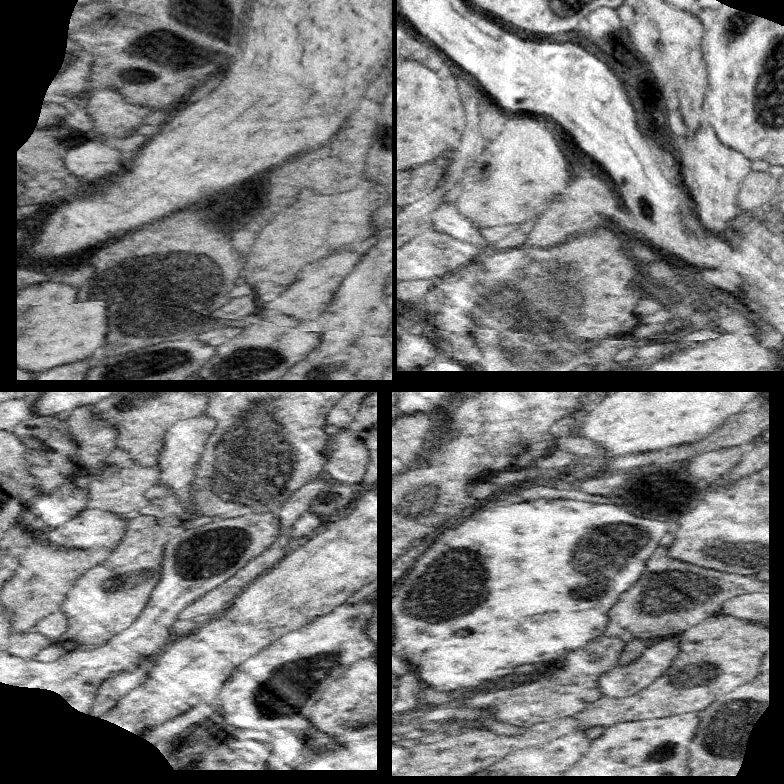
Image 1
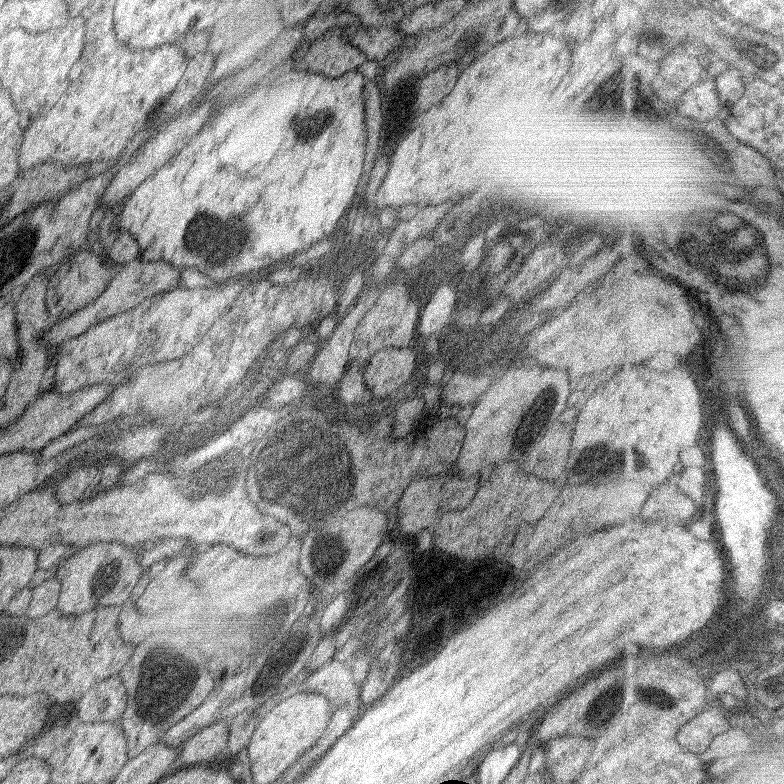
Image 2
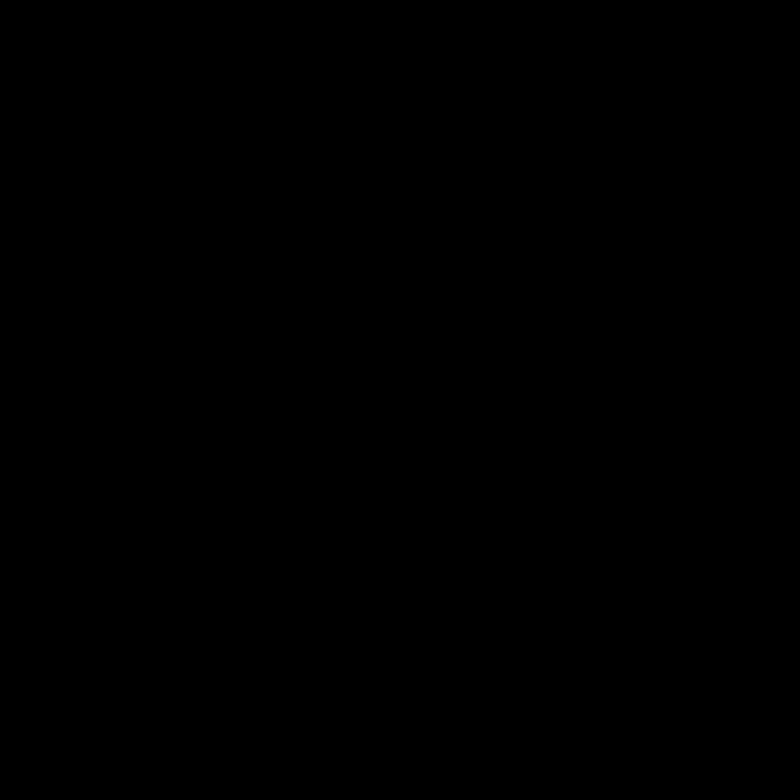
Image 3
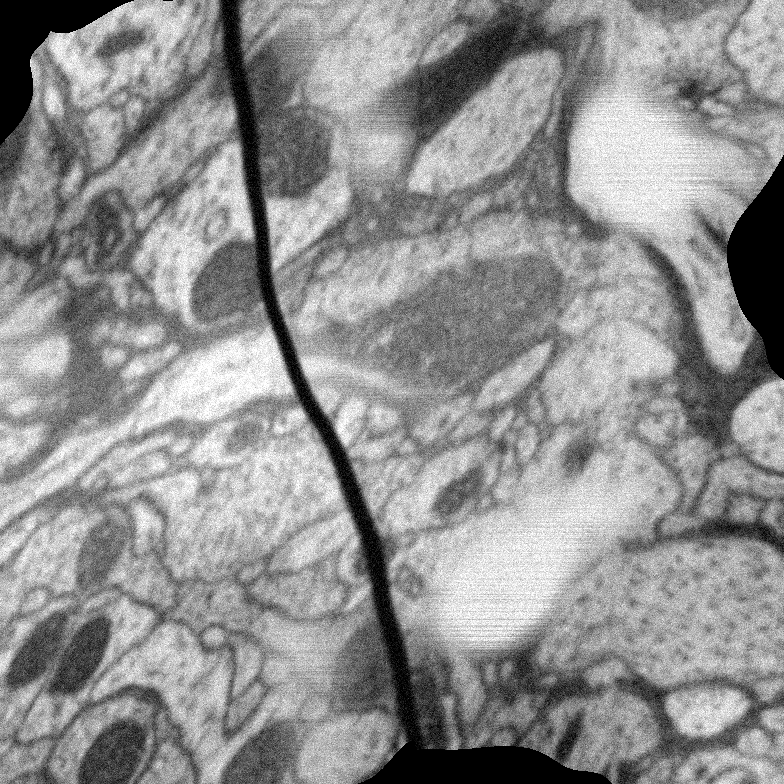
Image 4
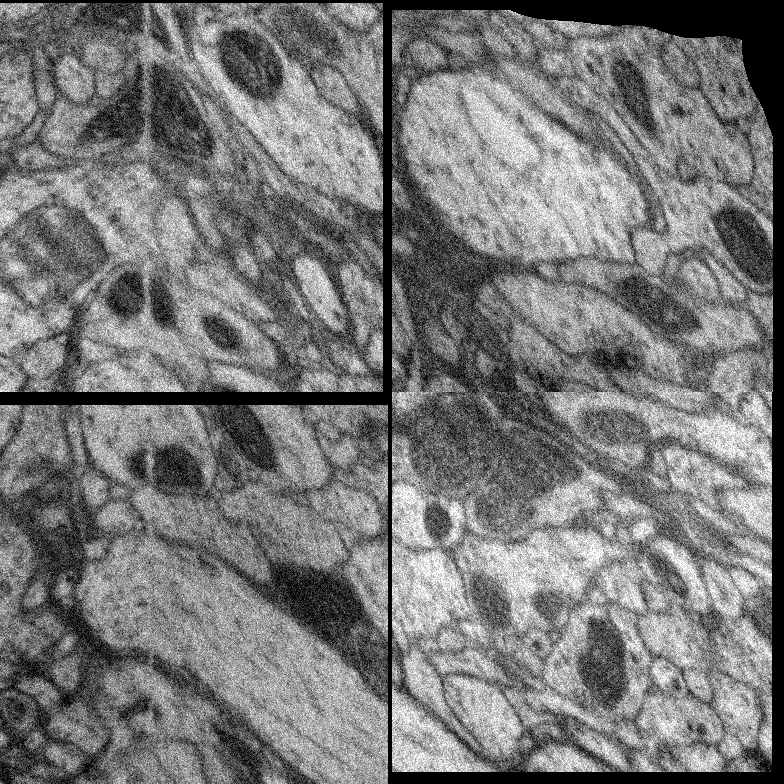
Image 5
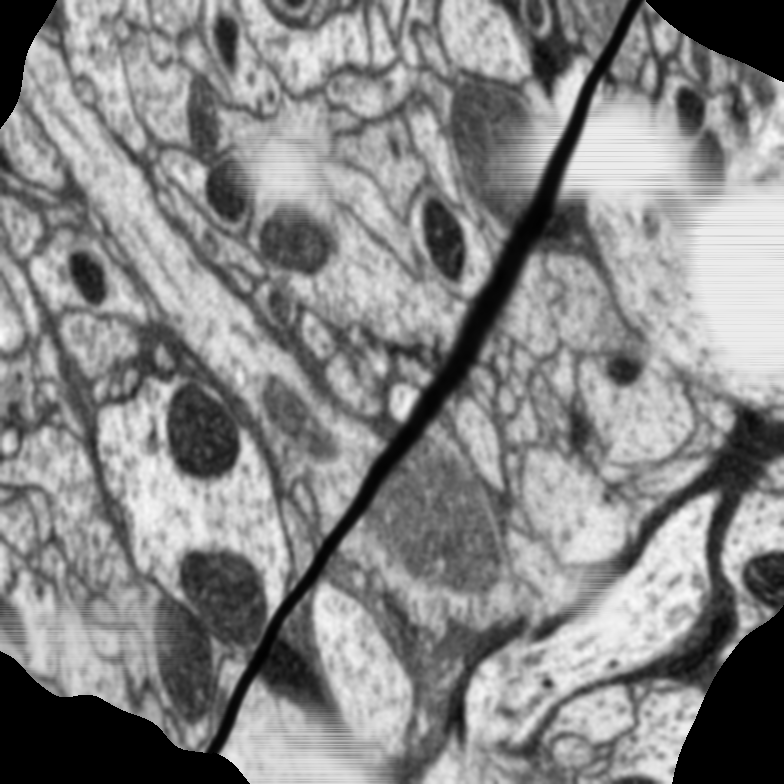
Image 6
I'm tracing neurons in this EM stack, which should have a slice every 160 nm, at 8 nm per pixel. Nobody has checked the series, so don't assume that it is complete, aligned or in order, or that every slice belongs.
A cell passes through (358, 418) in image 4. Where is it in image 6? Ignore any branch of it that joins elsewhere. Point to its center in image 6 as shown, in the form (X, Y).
(405, 405)

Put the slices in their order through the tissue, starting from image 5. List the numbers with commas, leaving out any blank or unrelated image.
5, 2, 1, 6, 4

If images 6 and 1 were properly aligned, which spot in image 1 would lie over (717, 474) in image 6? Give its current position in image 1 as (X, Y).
(455, 37)

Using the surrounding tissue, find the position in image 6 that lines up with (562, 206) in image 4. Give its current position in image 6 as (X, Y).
(465, 634)

